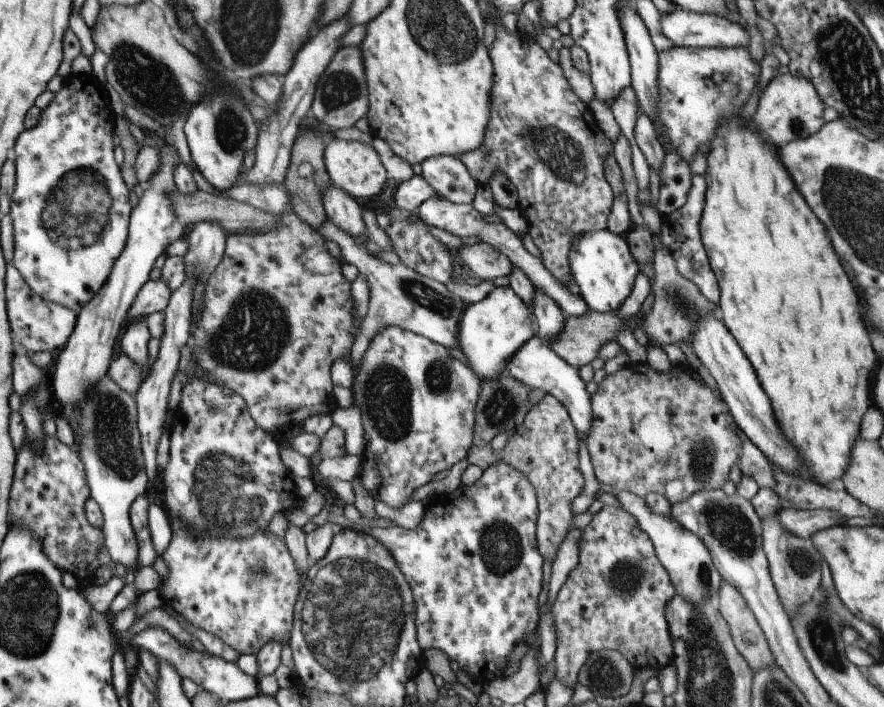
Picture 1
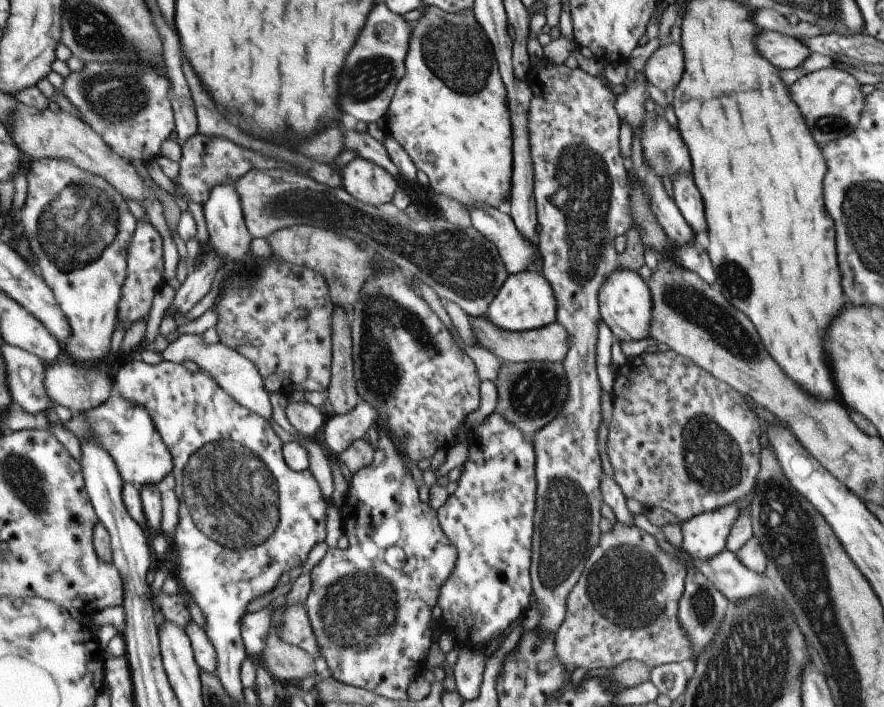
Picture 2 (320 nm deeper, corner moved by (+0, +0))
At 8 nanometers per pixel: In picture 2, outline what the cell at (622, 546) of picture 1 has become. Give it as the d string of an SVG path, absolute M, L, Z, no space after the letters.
M617 520L613 521L613 528L611 532L601 533L599 540L594 547L588 551L588 557L583 563L581 574L578 576L577 582L569 591L566 598L566 607L564 612L564 619L560 622L558 629L554 634L554 649L558 662L566 668L566 671L572 672L575 668L599 668L599 667L616 667L618 664L626 660L636 660L648 666L649 669L665 664L665 663L679 663L681 660L692 660L694 658L694 650L692 649L691 641L682 631L678 623L677 609L678 600L683 592L683 585L686 575L686 568L684 564L674 556L661 552L657 546L654 536L649 535L647 532L635 527L635 525L626 525Z

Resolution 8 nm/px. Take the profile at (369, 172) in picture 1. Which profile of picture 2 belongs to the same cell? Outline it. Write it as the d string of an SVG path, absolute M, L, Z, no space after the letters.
M356 157L339 168L341 188L368 206L379 206L393 199L399 187L393 176L369 160Z

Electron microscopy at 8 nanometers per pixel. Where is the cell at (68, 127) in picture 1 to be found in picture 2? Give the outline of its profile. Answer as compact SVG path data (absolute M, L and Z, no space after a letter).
M61 159L31 160L30 169L25 174L25 177L27 180L26 197L17 215L17 220L23 236L28 240L29 248L34 258L36 273L53 293L56 305L67 319L71 336L67 335L67 338L65 338L62 343L62 350L65 350L73 358L73 362L95 364L95 362L105 358L109 349L110 339L112 338L111 333L116 322L117 303L120 299L121 287L126 273L126 248L128 247L129 240L131 240L136 225L136 218L128 211L124 198L112 186L109 186L101 177L83 172L69 161Z

